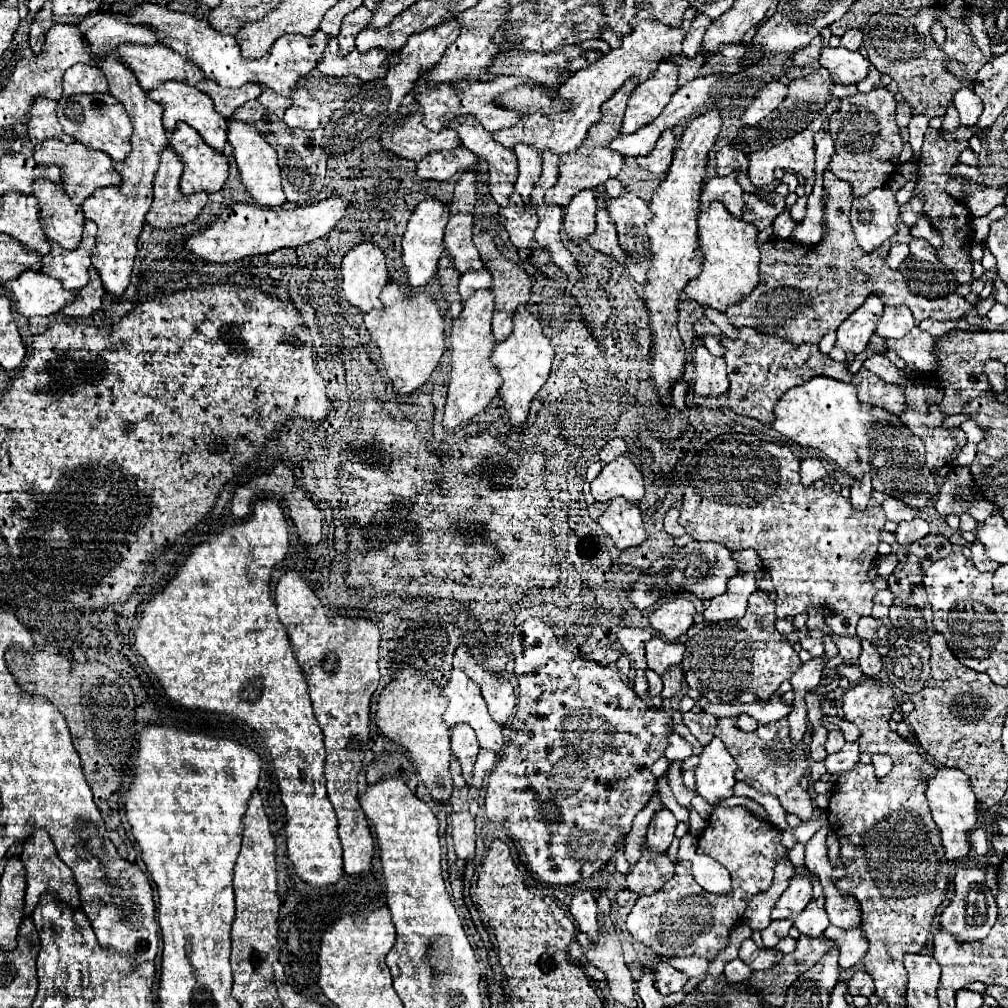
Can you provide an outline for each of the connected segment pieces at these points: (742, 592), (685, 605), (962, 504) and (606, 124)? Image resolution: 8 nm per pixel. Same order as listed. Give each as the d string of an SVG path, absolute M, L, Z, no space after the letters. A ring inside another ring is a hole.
M738 573L728 581L726 593L708 601L704 609L704 621L728 621L742 619L746 613L746 601L750 593L758 589L756 577L752 573Z
M672 597L664 601L660 607L656 607L648 615L648 621L668 641L674 641L692 627L692 617L694 617L694 603L688 601L686 597Z
M954 467L948 473L946 483L940 489L936 509L942 515L950 515L950 513L962 515L962 513L970 511L970 515L978 523L982 523L988 515L992 515L996 511L996 507L992 503L988 503L984 497L978 497L974 493L974 485L972 485L968 467Z
M628 81L624 87L620 87L620 91L616 91L611 99L603 103L601 106L602 117L598 123L594 123L588 129L586 139L582 141L582 145L570 153L570 155L560 155L560 173L558 173L558 181L554 187L550 187L546 191L544 201L548 205L558 205L558 207L566 207L572 199L572 195L580 193L582 189L596 189L600 183L604 183L610 177L616 177L622 169L624 157L620 153L614 153L608 149L608 143L620 133L620 125L622 125L622 117L624 117L624 109L626 109L626 101L630 91L636 85L632 81Z

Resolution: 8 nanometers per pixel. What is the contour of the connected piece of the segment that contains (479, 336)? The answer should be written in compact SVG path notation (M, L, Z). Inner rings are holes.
M488 289L476 291L464 303L460 317L452 325L450 389L448 389L448 397L444 403L444 413L440 417L448 431L452 431L452 427L460 427L462 423L468 423L468 419L472 419L472 415L488 415L490 413L488 411L490 399L494 399L498 395L502 379L490 363L490 353L494 349L494 337L492 337L492 329L490 329L492 311L494 311L492 293Z

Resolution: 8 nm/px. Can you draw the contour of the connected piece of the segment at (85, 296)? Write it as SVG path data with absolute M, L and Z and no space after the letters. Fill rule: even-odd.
M90 267L90 281L86 287L82 287L76 295L76 299L72 303L68 303L68 307L64 307L64 311L58 311L58 315L62 317L86 317L94 311L100 309L100 299L104 295L104 287L100 281L100 275L94 267Z

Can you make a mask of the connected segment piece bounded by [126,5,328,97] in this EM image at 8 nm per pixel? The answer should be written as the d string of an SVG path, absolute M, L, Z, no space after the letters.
M142 5L126 13L130 23L146 23L154 27L160 35L160 39L174 49L178 55L184 55L190 63L200 67L206 79L212 79L220 87L242 87L248 83L272 87L276 93L290 97L290 89L296 85L296 81L304 75L308 75L316 61L322 57L324 47L328 45L328 35L322 31L316 31L316 35L304 37L304 35L284 35L280 37L270 51L260 59L246 59L240 51L240 43L232 35L222 35L216 29L212 29L206 21L196 19L190 13L178 13L168 11L160 5Z

